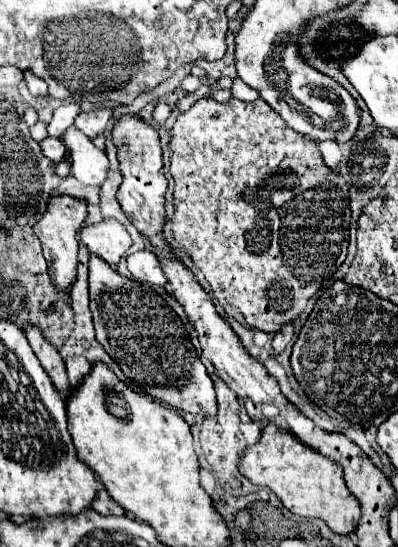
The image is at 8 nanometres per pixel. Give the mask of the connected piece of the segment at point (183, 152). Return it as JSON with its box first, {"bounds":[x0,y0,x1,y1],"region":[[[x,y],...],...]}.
{"bounds":[171,99,349,333],"region":[[[199,99],[187,113],[181,113],[173,125],[171,139],[171,177],[175,181],[173,191],[173,237],[181,249],[187,251],[197,269],[205,275],[211,285],[213,297],[223,305],[225,313],[245,327],[255,327],[265,333],[277,333],[285,323],[293,321],[307,305],[309,297],[321,289],[325,281],[329,281],[347,255],[349,241],[349,185],[341,173],[329,169],[317,149],[317,143],[307,139],[305,135],[287,127],[287,123],[263,101],[257,99],[253,103],[245,103],[239,99],[229,99],[227,103],[219,103],[215,99]]]}

